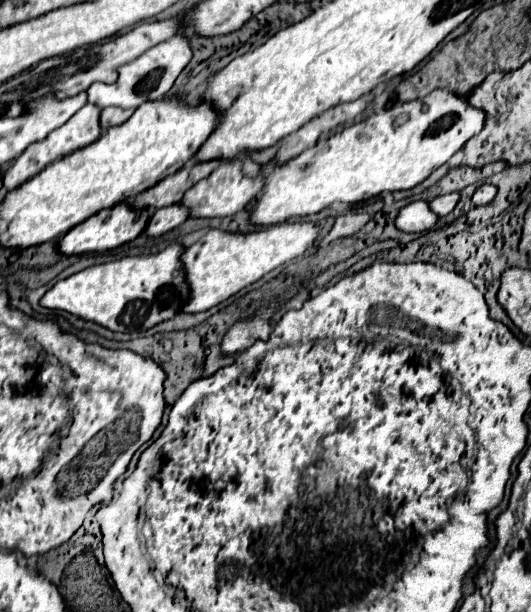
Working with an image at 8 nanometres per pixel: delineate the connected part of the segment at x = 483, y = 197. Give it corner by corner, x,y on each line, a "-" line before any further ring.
484,184
484,186
480,186
480,188
474,192
472,204
474,204
474,206
486,206
486,204
490,204
490,202
494,200
494,196
496,196
496,186

